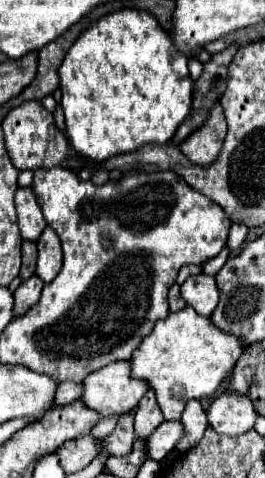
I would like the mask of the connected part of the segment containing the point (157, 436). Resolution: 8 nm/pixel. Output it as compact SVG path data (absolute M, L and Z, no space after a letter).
M162 422L146 440L148 458L152 460L164 460L170 452L174 452L176 444L184 438L184 424L178 422Z

